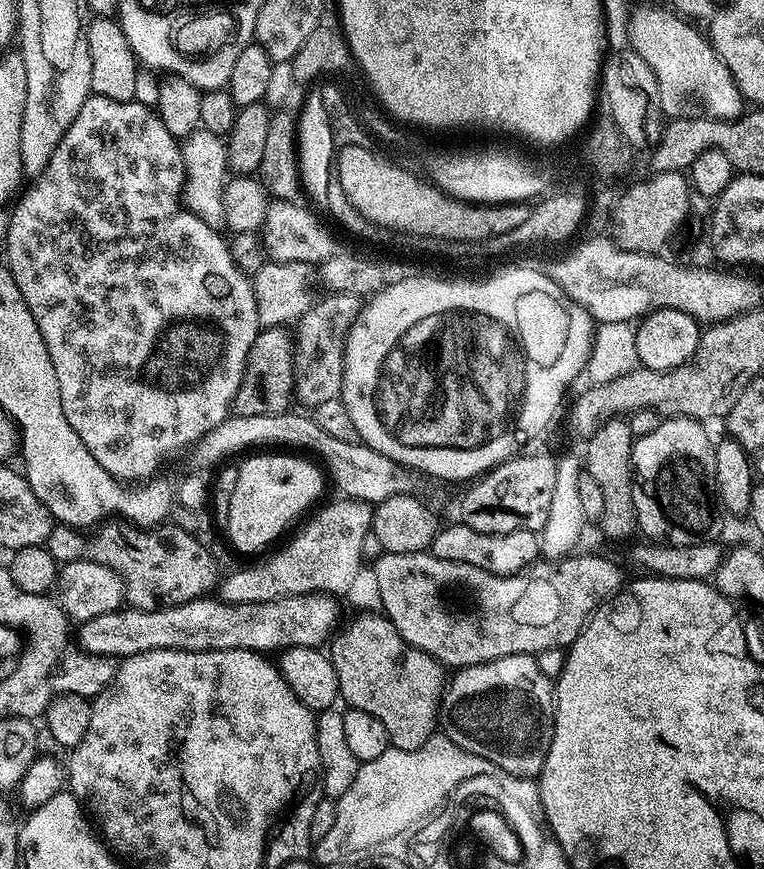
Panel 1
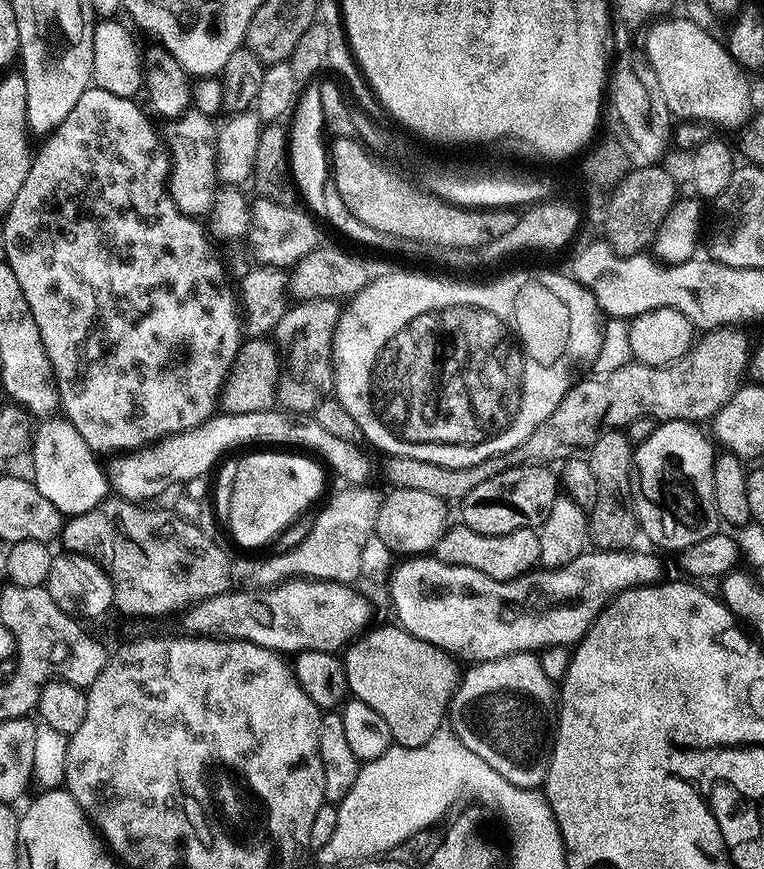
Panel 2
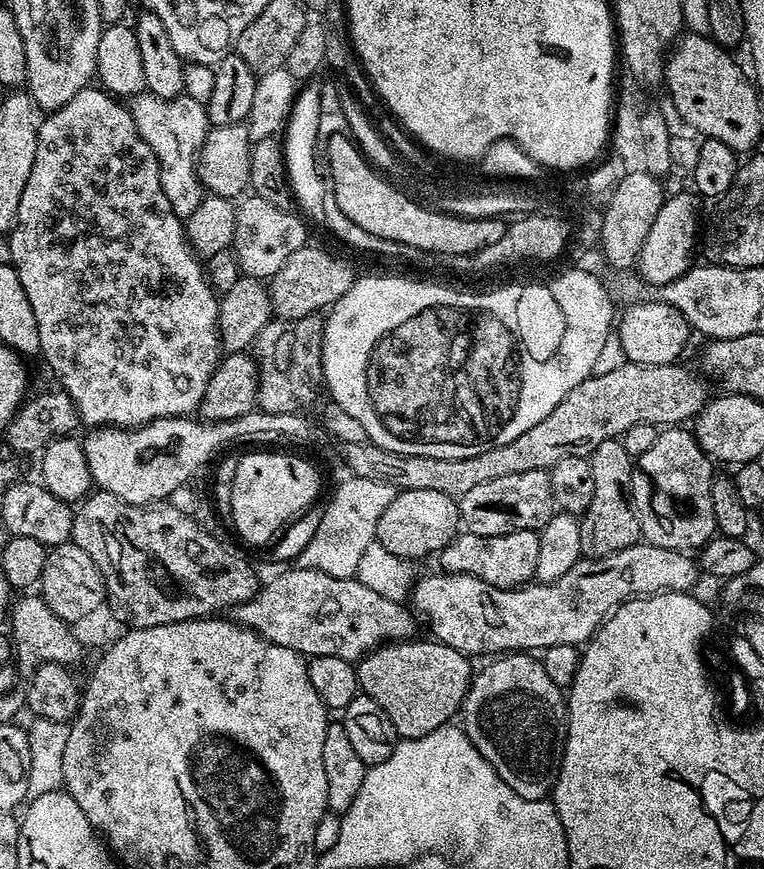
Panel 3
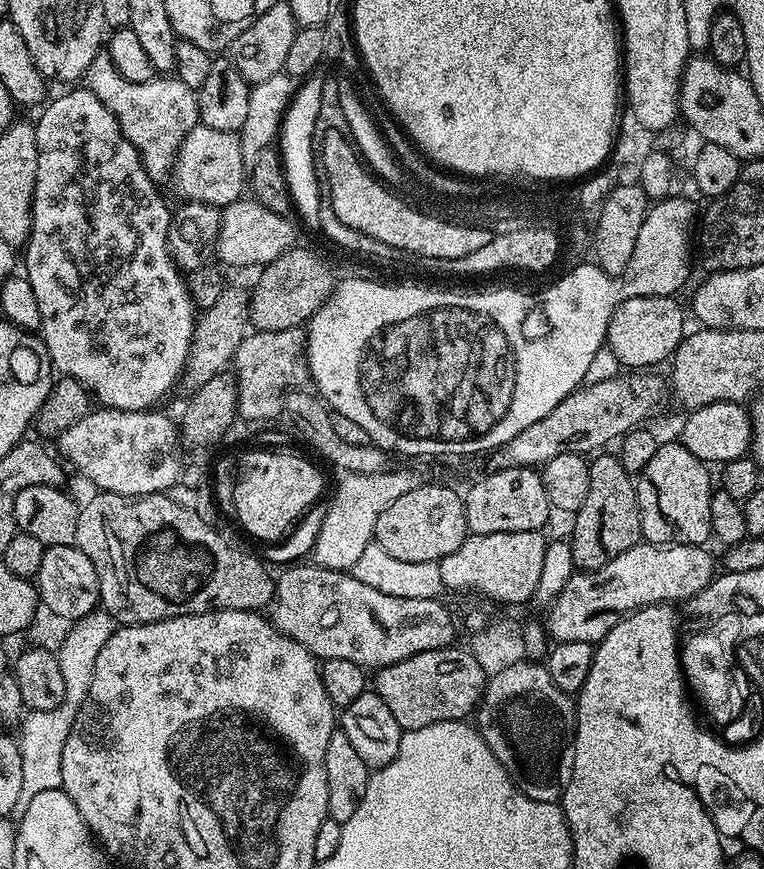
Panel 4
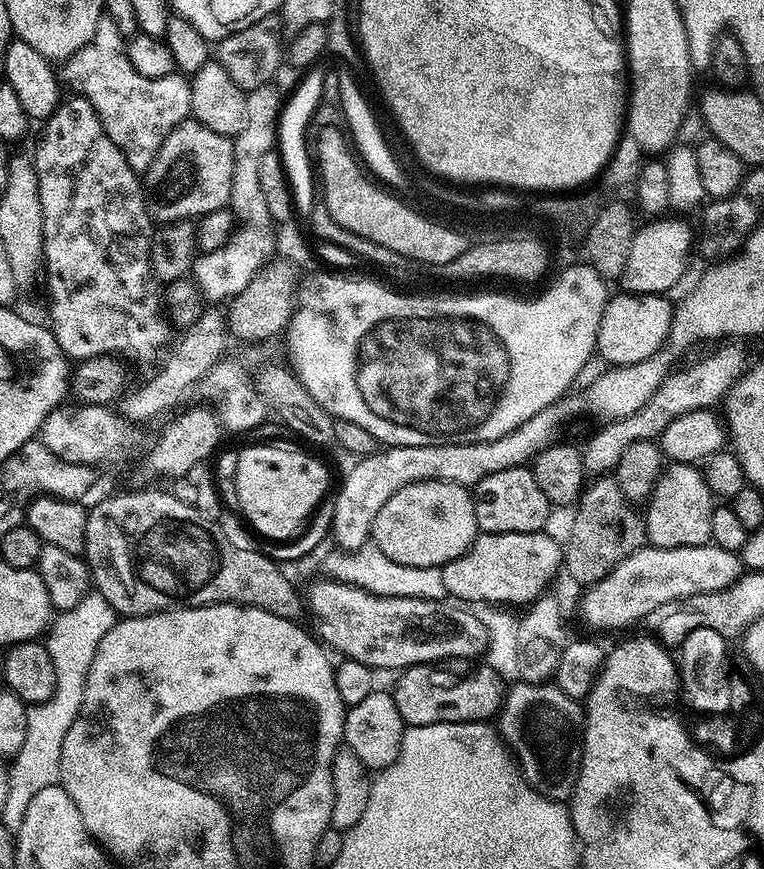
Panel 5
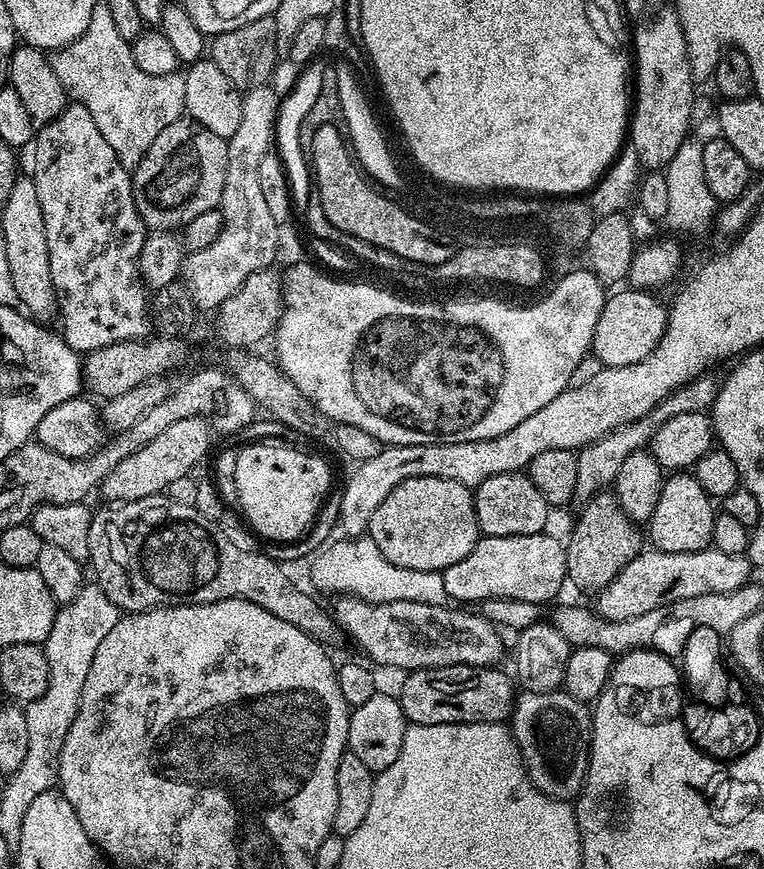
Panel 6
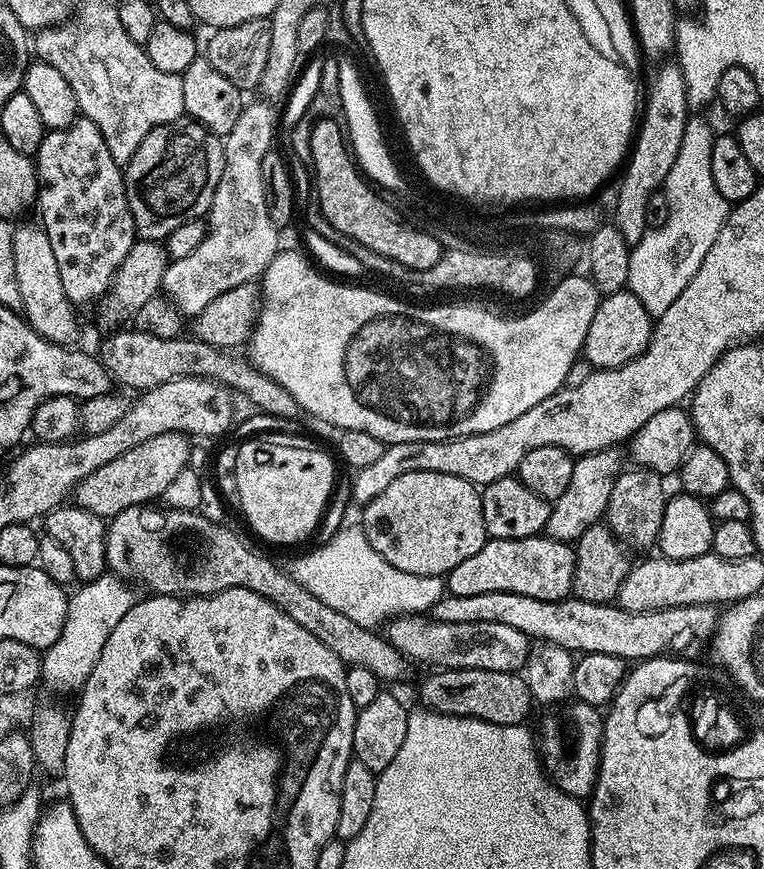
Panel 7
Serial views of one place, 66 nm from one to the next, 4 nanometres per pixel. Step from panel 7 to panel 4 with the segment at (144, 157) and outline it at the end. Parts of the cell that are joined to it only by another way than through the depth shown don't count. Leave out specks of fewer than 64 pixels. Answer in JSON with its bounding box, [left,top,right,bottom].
[171,124,246,210]

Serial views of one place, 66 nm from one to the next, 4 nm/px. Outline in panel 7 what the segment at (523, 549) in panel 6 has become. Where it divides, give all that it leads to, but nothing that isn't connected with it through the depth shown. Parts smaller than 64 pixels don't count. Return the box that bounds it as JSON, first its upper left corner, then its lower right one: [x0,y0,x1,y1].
[446,534,576,600]

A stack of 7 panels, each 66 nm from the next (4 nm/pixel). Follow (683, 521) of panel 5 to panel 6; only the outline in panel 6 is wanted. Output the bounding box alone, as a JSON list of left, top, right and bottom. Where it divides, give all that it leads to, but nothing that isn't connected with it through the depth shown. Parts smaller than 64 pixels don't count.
[646,474,717,552]

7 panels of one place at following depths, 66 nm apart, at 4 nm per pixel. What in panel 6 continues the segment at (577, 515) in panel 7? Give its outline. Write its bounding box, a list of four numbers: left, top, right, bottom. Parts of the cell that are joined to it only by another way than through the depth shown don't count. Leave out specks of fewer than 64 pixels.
[575,374,718,502]

